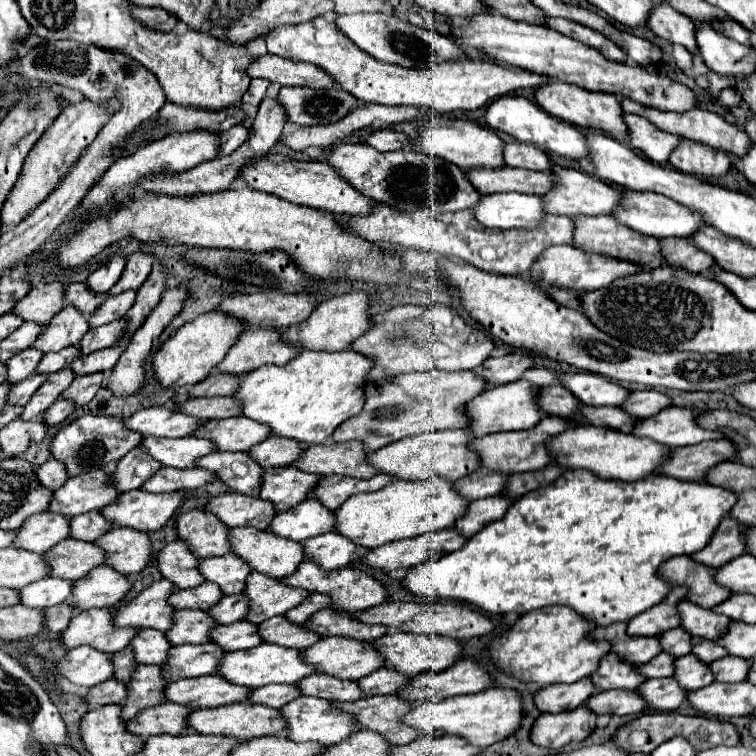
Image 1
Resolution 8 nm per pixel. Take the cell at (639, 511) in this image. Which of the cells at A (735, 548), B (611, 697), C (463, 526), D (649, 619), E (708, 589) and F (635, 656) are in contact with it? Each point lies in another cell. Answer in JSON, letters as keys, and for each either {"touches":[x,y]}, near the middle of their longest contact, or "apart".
{"A":{"touches":[710,538]},"B":"apart","C":{"touches":[491,521]},"D":{"touches":[650,606]},"E":{"touches":[667,561]},"F":{"touches":[609,625]}}

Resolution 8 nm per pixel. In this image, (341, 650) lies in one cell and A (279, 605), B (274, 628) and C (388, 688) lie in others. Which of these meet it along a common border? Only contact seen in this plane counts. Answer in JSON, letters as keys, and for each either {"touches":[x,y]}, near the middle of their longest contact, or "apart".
{"A":"apart","B":{"touches":[311,645]},"C":{"touches":[369,673]}}

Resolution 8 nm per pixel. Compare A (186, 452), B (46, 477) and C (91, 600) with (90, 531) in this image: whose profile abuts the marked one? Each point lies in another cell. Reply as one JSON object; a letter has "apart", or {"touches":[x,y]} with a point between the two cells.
{"A":"apart","B":"apart","C":"apart"}

